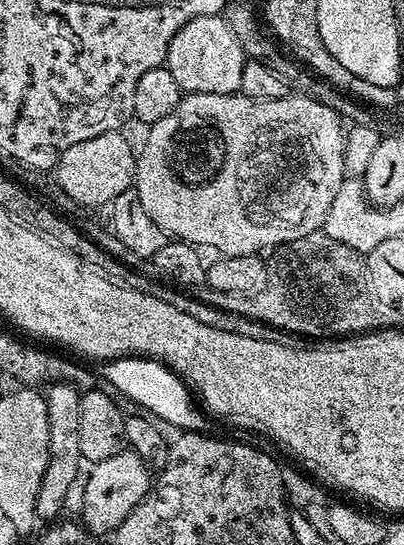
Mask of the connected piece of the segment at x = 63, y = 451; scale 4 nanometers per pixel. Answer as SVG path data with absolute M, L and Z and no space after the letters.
M56 381L45 392L46 409L49 419L49 460L42 475L41 489L38 490L36 515L45 522L51 522L60 517L62 510L78 474L79 466L83 464L80 454L80 398L78 387L74 384Z

